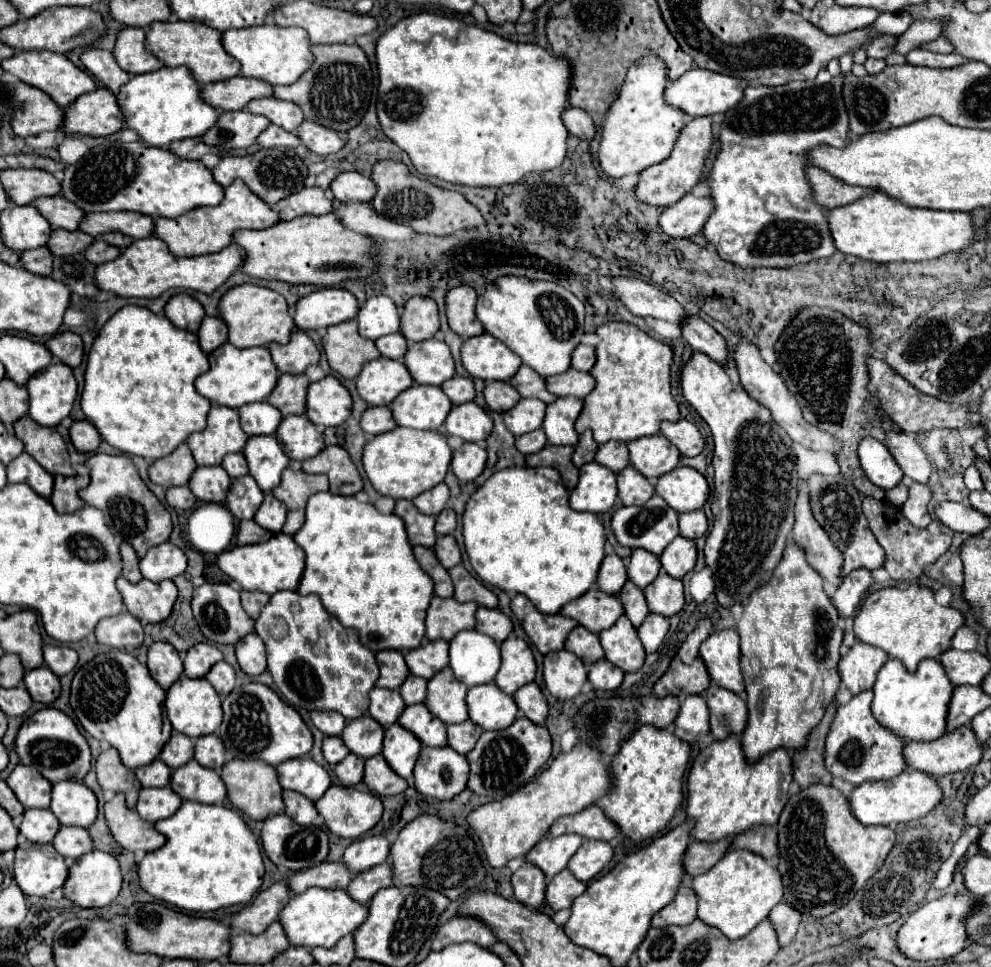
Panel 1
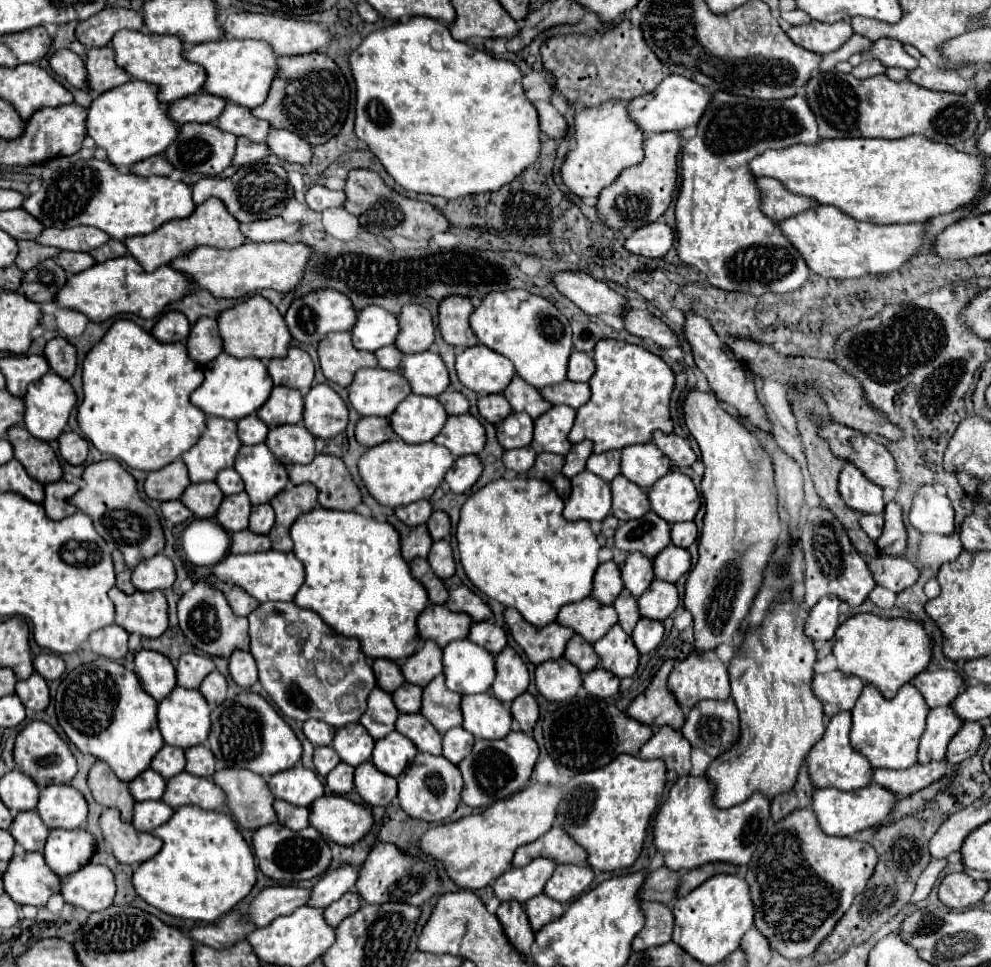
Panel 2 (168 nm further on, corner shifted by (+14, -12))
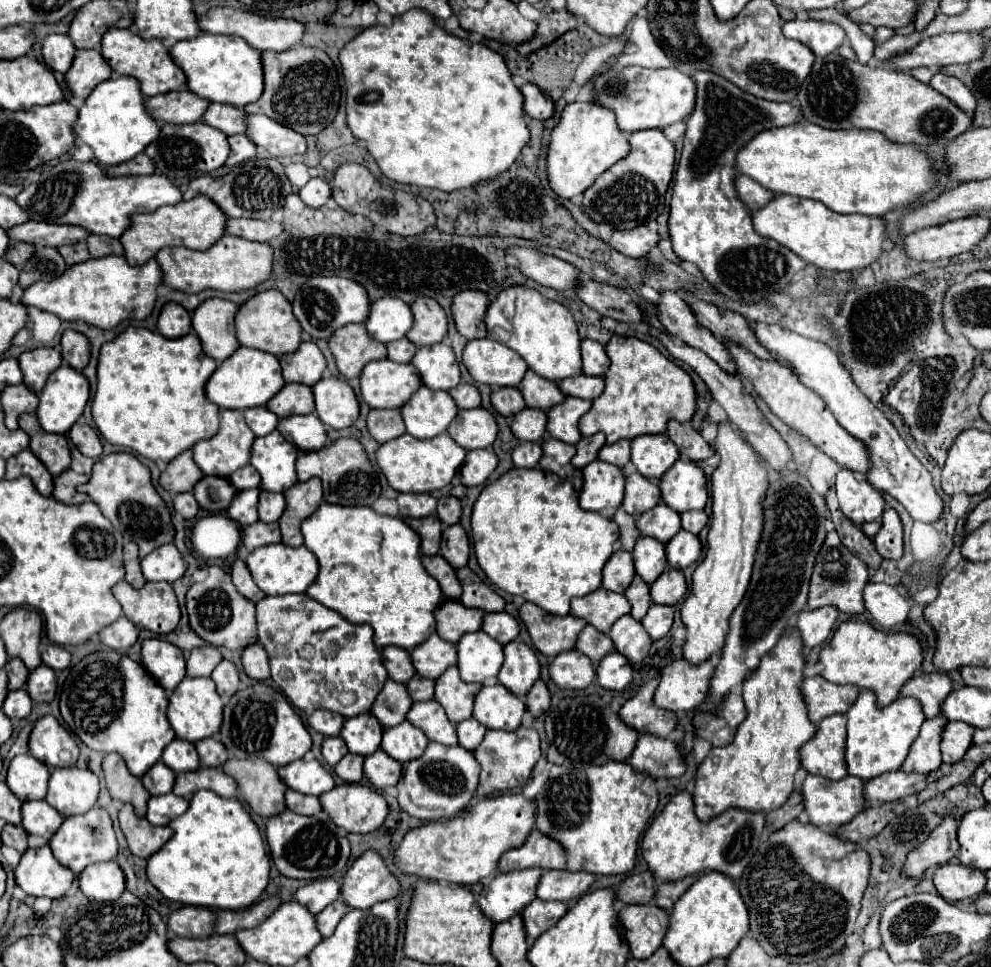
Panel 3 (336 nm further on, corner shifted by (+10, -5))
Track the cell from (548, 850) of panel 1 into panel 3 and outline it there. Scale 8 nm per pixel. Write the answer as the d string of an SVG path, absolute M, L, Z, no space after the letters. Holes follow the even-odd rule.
M536 867L498 873L492 883L476 895L482 913L492 923L502 923L520 915L524 907L536 899L536 883L540 881L540 875L542 869Z

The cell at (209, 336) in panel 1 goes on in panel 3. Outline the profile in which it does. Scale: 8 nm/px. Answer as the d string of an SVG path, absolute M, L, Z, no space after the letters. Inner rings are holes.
M206 299L200 303L192 315L192 329L200 337L204 353L214 361L222 363L238 347L238 337L234 329L234 317L240 305L226 299Z

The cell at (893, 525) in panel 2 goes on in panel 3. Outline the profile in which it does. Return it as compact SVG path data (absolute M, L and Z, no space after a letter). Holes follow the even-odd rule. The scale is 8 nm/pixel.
M886 509L882 515L882 527L874 537L874 547L884 559L900 559L902 557L902 523L894 509Z

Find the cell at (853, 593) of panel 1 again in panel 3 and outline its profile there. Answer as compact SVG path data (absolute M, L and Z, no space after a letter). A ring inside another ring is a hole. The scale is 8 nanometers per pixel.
M822 607L816 611L810 611L810 609L802 611L796 621L796 629L800 631L802 645L808 649L822 645L830 637L836 617L838 617L838 609L834 609L834 607Z

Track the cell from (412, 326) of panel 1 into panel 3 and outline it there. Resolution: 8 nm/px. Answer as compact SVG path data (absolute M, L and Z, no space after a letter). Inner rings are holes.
M418 297L412 303L414 327L406 335L416 347L440 343L448 333L448 317L438 301L430 297Z

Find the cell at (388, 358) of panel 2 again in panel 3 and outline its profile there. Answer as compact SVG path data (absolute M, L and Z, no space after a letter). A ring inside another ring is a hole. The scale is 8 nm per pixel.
M402 339L402 341L392 341L388 347L388 359L390 361L396 361L396 363L410 363L414 353L416 353L416 345L410 343L408 339Z

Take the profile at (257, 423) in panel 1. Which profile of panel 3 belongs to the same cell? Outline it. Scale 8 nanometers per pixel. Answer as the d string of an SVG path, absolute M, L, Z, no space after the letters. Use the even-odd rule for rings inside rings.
M252 407L252 409L246 409L244 411L246 415L246 423L248 427L260 437L260 435L268 435L276 429L276 423L278 423L278 417L268 411L266 407Z

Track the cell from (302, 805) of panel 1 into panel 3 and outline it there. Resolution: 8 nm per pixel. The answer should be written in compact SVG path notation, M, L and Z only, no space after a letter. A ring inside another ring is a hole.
M292 789L286 791L286 807L294 813L300 813L300 815L316 815L322 811L318 797L302 795L302 793L292 791Z

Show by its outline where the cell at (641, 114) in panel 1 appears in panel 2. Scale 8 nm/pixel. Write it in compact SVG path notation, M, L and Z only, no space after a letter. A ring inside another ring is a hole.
M610 100L600 106L576 112L574 138L578 146L576 150L568 152L562 164L562 180L580 198L596 198L602 192L602 188L610 186L620 176L622 170L638 166L644 156L642 142L646 140L646 134L642 134L642 130L634 126L634 120L630 120L628 104L622 100Z

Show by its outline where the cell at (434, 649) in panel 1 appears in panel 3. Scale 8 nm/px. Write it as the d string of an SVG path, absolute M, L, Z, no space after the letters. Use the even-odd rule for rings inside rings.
M436 633L422 645L412 649L412 663L422 677L438 679L448 667L456 665L456 645L440 639Z

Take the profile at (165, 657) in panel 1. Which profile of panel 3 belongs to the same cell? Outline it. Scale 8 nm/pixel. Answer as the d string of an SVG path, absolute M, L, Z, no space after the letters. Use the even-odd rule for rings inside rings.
M146 639L142 643L142 665L168 695L186 675L184 653L176 645L162 639Z

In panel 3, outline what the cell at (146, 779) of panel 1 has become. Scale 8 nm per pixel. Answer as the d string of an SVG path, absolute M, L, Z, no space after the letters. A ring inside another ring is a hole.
M158 761L144 777L142 777L142 783L146 787L146 791L150 795L164 795L164 793L170 793L172 787L174 787L174 779L176 779L176 773L166 767L162 761Z

